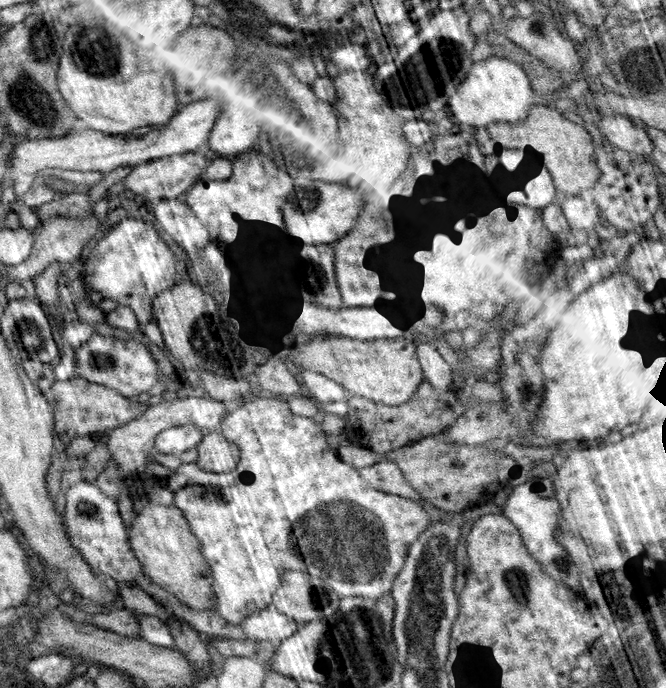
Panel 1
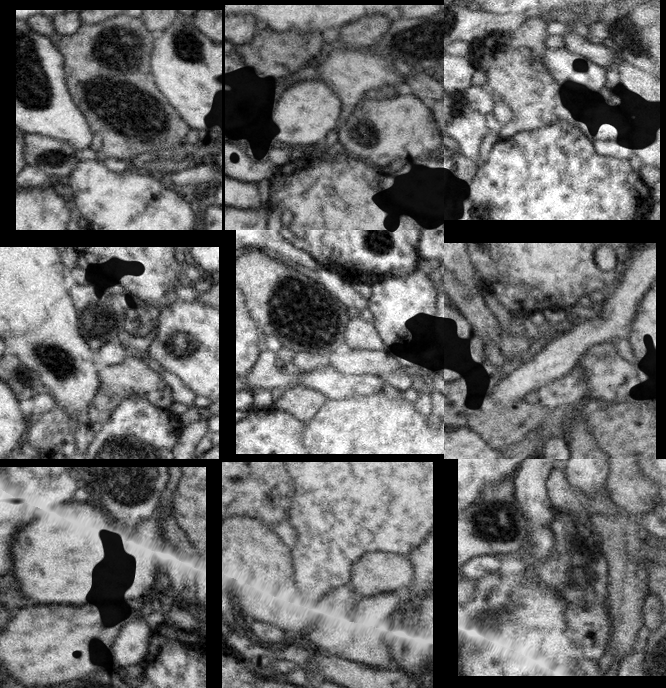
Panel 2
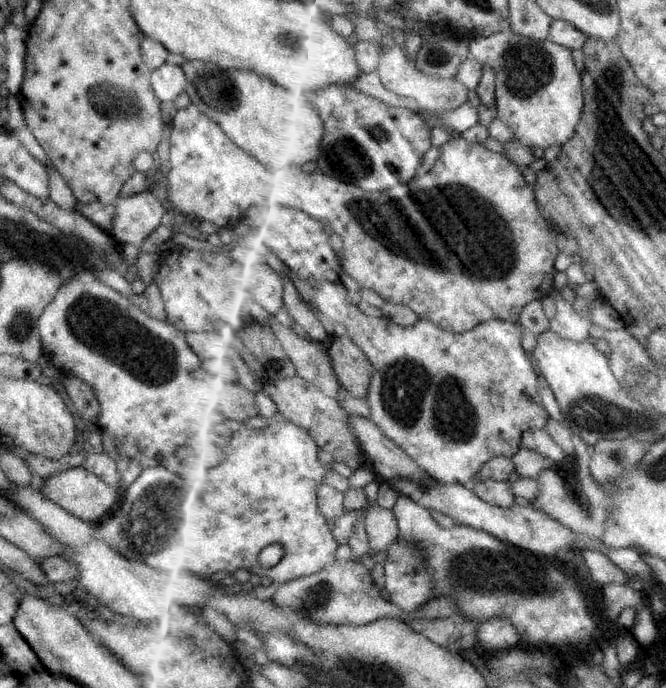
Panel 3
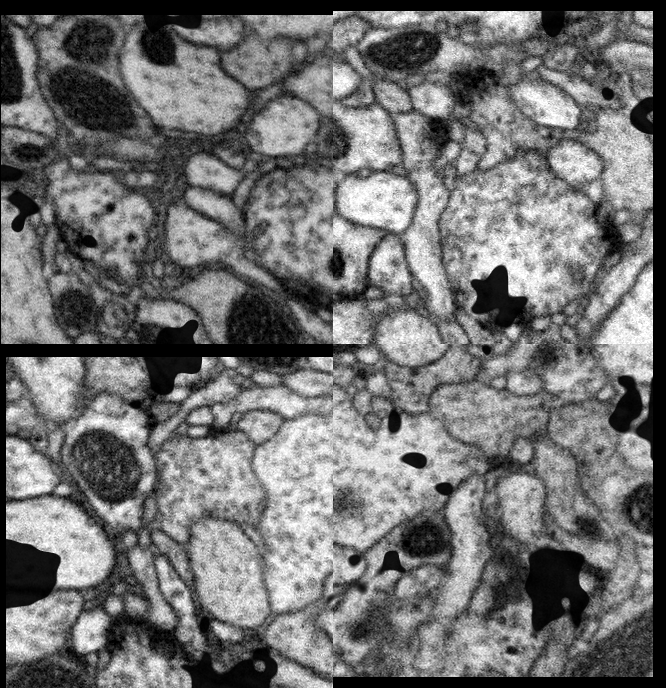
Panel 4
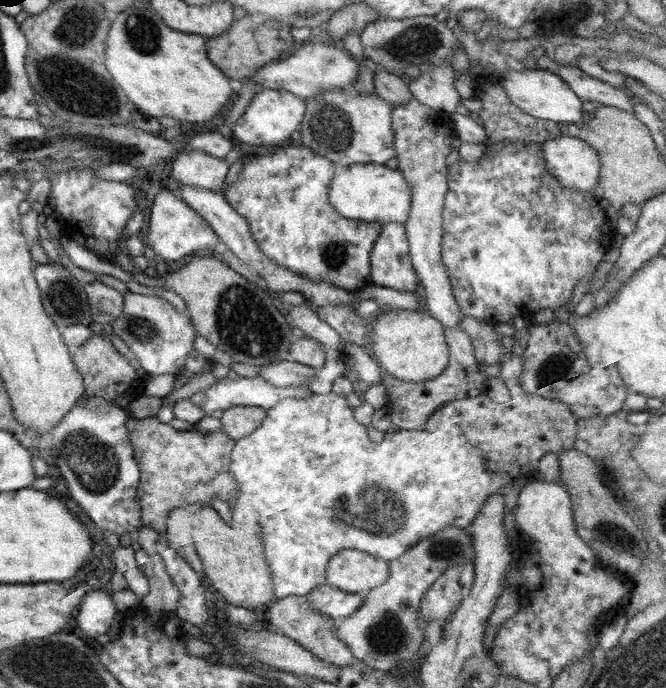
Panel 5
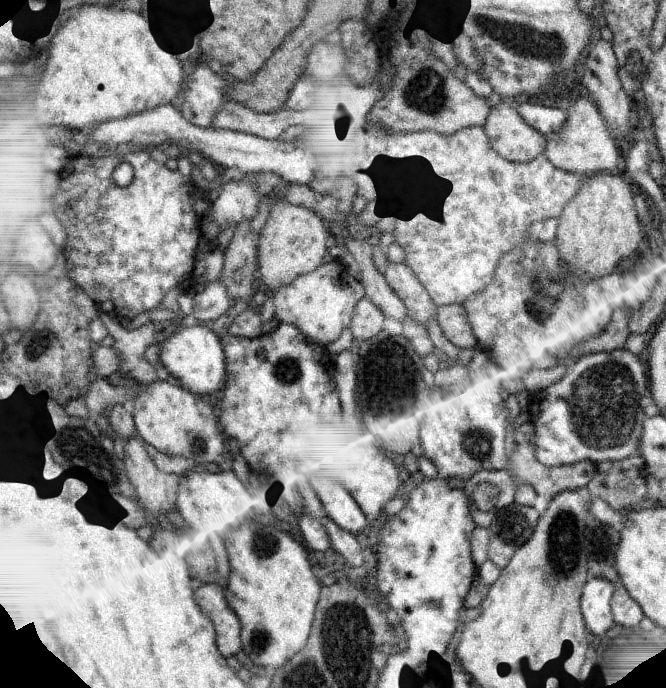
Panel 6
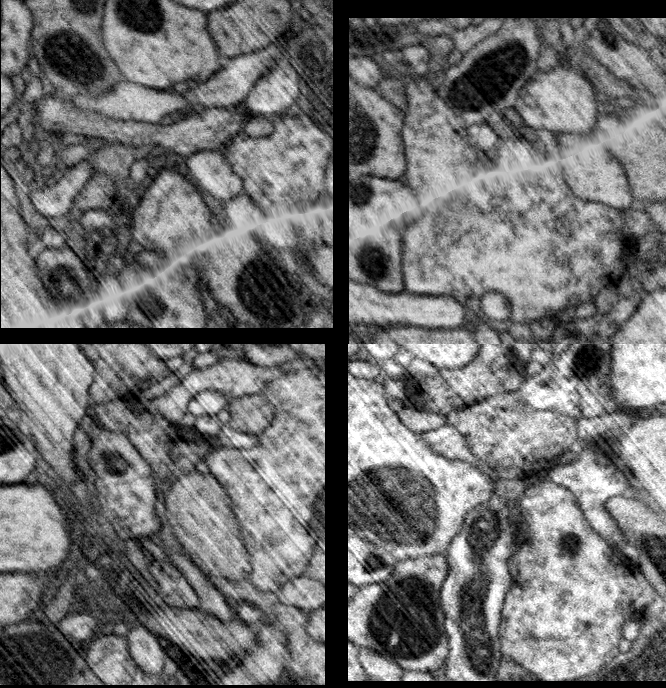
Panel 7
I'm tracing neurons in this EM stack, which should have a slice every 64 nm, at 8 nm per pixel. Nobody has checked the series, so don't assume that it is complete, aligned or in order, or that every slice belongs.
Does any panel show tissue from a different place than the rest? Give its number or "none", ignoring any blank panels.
3

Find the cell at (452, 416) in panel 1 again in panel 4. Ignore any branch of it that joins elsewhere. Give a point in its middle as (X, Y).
(411, 388)

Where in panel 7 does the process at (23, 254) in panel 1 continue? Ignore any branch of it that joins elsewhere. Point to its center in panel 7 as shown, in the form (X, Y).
(55, 201)

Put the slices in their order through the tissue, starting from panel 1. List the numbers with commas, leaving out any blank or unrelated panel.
1, 7, 5, 4, 2, 6

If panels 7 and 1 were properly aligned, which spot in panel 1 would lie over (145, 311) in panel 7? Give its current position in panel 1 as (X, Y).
(99, 364)

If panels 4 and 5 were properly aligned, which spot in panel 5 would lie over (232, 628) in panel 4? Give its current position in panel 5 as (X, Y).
(239, 611)

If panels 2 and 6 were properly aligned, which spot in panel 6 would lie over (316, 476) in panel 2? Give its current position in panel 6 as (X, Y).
(483, 252)

